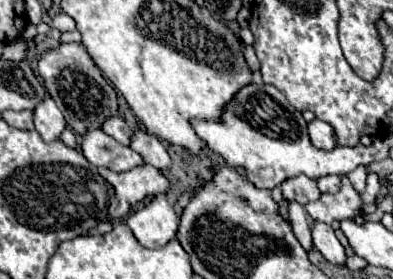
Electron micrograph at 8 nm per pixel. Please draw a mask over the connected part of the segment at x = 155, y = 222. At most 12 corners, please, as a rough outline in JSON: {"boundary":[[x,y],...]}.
{"boundary":[[155,196],[127,218],[145,248],[175,238],[179,216],[165,196]]}

